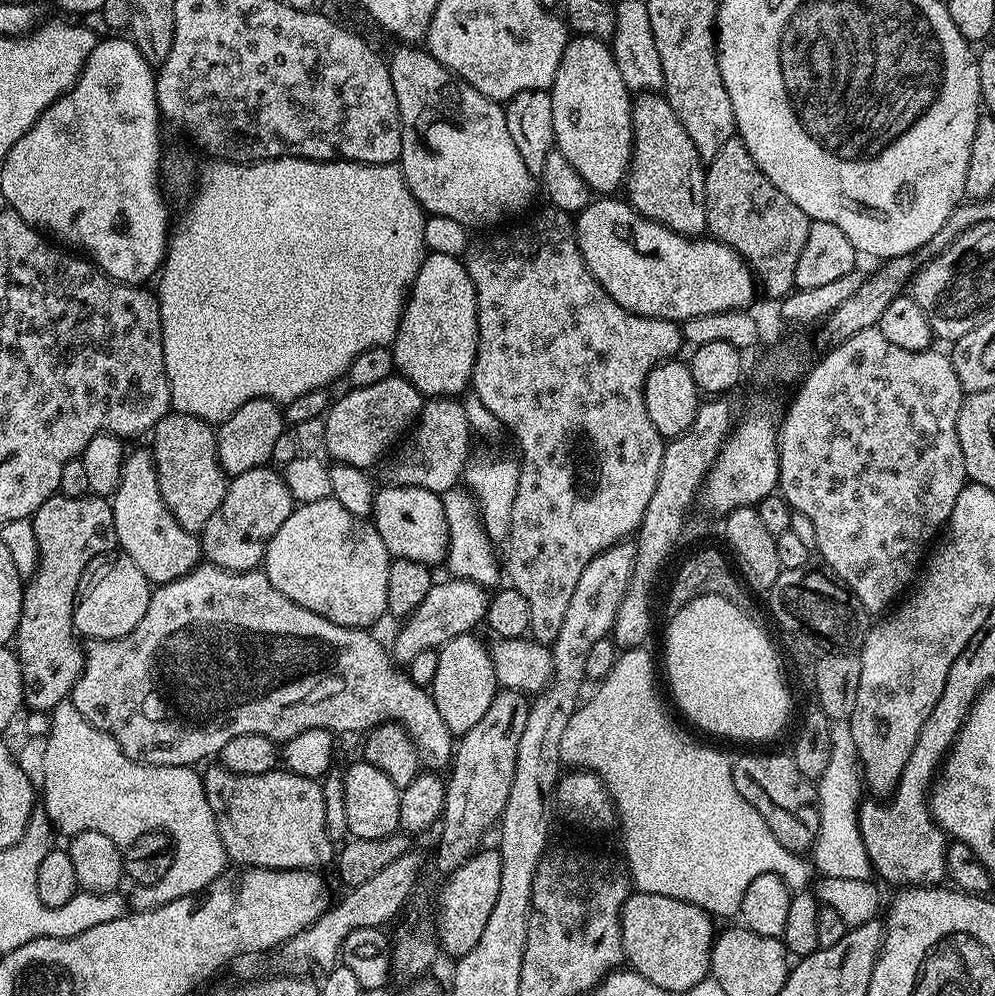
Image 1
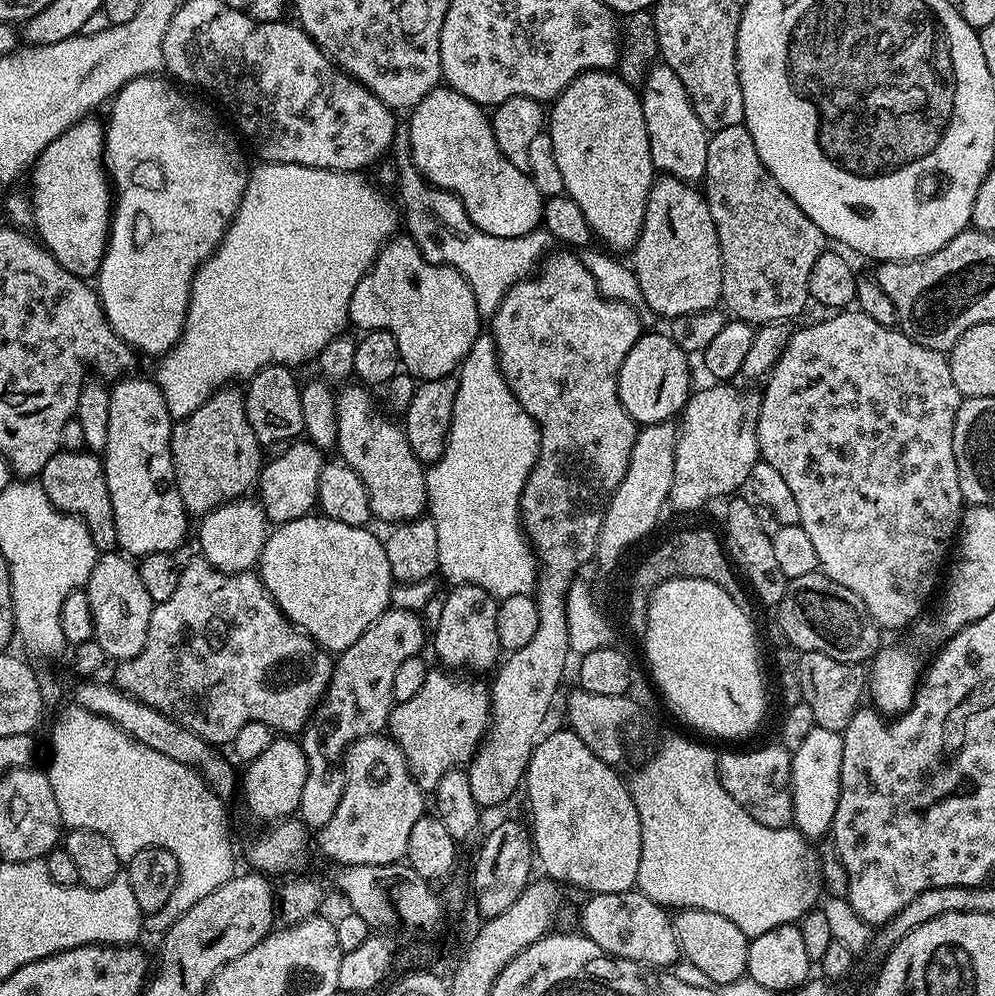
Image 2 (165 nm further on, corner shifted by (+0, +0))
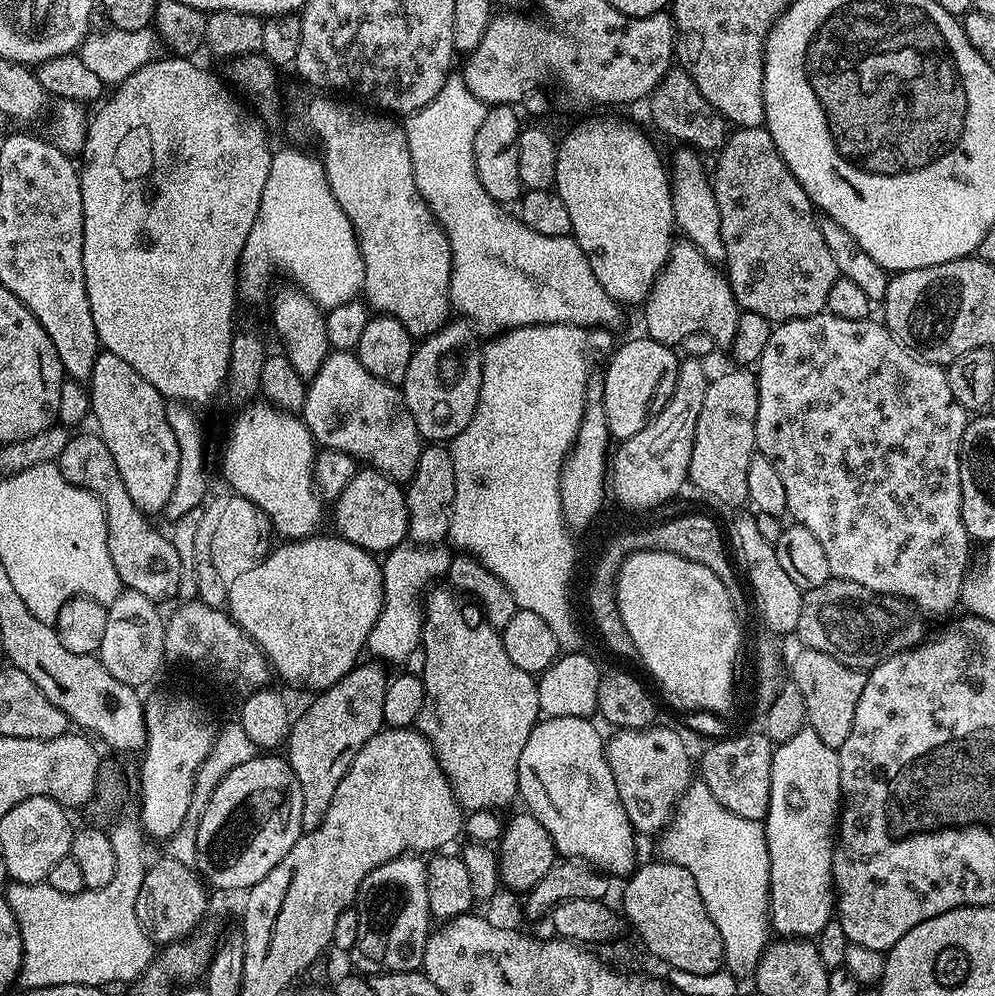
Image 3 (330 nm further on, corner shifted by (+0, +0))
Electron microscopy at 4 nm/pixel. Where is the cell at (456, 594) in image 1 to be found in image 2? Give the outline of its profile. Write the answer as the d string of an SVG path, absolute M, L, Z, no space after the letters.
M392 606L366 630L366 634L362 634L362 638L358 638L358 642L354 642L354 646L335 657L332 680L324 699L302 729L308 773L306 786L302 786L298 818L306 828L319 830L334 818L334 810L338 810L338 802L342 802L346 790L344 754L350 745L358 738L375 736L387 729L388 716L394 707L392 691L396 671L406 658L414 658L425 651L424 628L425 621L417 613Z

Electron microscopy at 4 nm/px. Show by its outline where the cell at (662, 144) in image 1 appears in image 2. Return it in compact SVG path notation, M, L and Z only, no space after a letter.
M661 175L653 183L646 202L642 230L631 256L631 267L638 278L638 286L642 286L642 298L646 298L650 310L654 310L657 317L698 314L721 303L722 250L718 246L718 230L714 226L714 218L710 218L710 206L704 201L703 191L689 181Z

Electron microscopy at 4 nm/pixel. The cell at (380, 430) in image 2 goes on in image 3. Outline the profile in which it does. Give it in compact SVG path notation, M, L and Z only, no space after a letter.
M332 350L318 372L307 381L306 387L308 393L304 399L302 419L321 449L333 448L350 454L361 465L384 472L397 482L406 482L412 477L418 466L422 437L414 416L407 408L405 395L397 385L382 382L382 378L374 378L374 374L362 366L355 351Z

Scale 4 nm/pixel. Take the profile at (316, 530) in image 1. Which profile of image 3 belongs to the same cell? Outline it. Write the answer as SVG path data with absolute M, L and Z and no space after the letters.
M317 534L306 536L302 540L288 540L281 543L284 544L281 548L273 547L260 564L236 577L234 584L229 588L226 603L228 615L264 651L264 657L268 659L271 671L275 675L277 672L288 684L297 684L300 688L313 688L313 693L316 694L323 692L325 688L334 686L334 682L338 682L351 668L356 667L361 659L360 651L362 653L365 651L370 630L374 626L374 622L378 622L378 614L384 605L384 579L382 578L381 561L373 553L367 552L365 548L359 548L350 541L342 539L339 534L324 535Z

